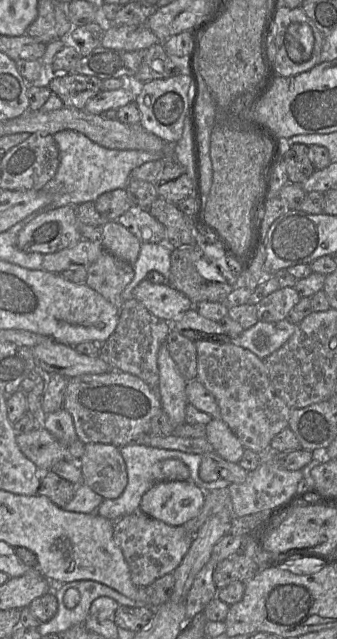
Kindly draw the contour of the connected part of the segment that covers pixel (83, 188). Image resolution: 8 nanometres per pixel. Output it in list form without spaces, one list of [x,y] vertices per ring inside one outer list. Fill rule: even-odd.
[[[73,130],[59,131],[53,137],[60,153],[60,163],[55,176],[42,190],[60,194],[64,202],[73,206],[95,202],[103,193],[115,189],[125,189],[132,170],[148,161],[160,158],[146,151],[108,149]]]

